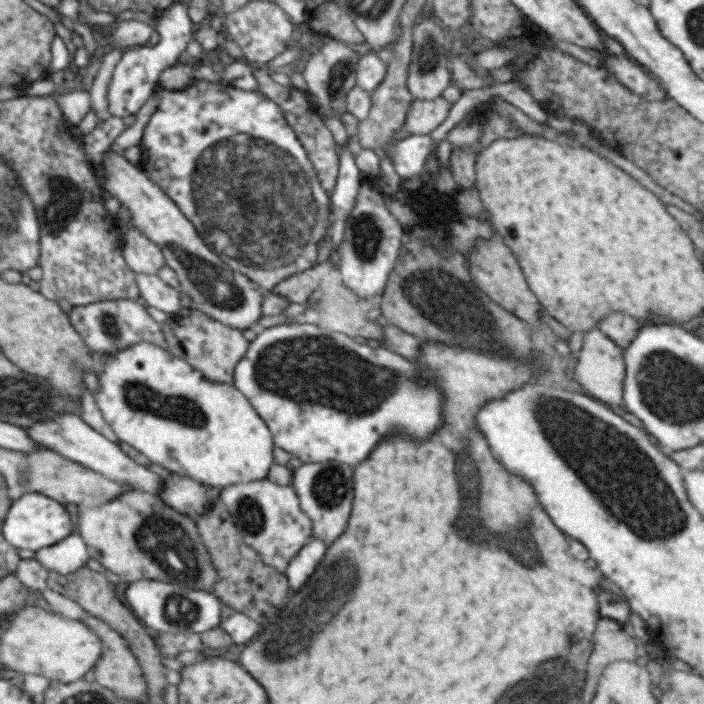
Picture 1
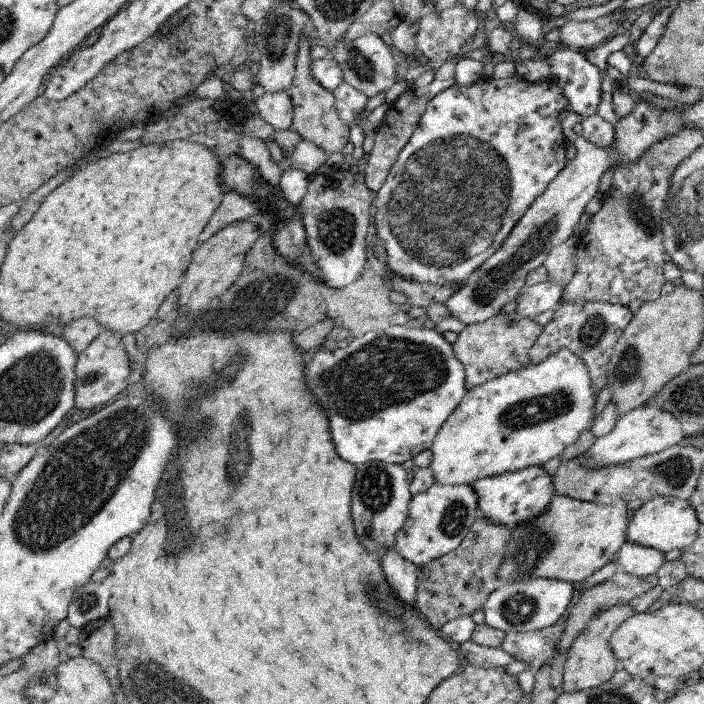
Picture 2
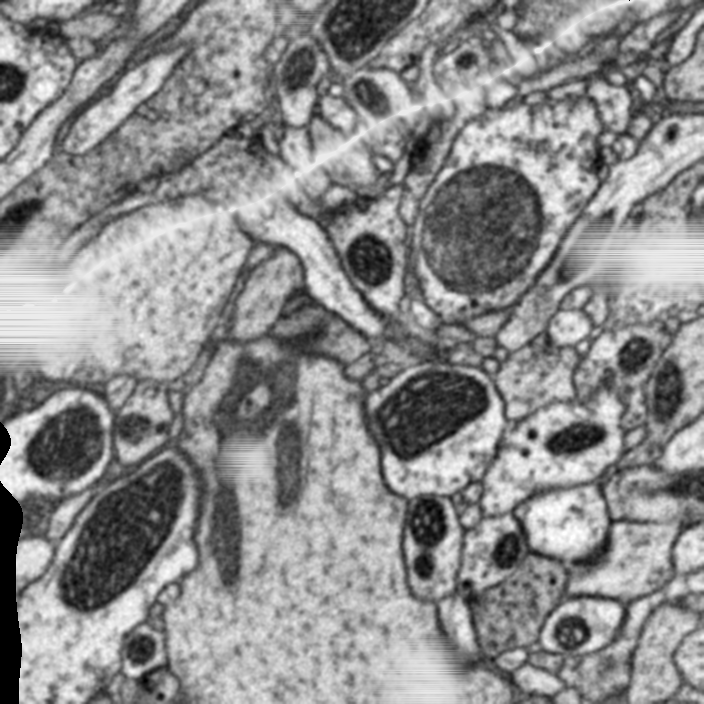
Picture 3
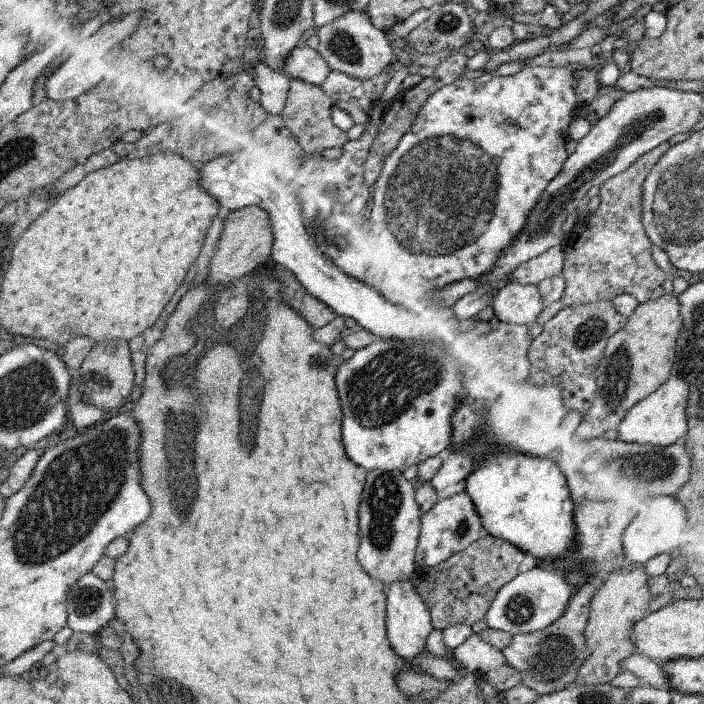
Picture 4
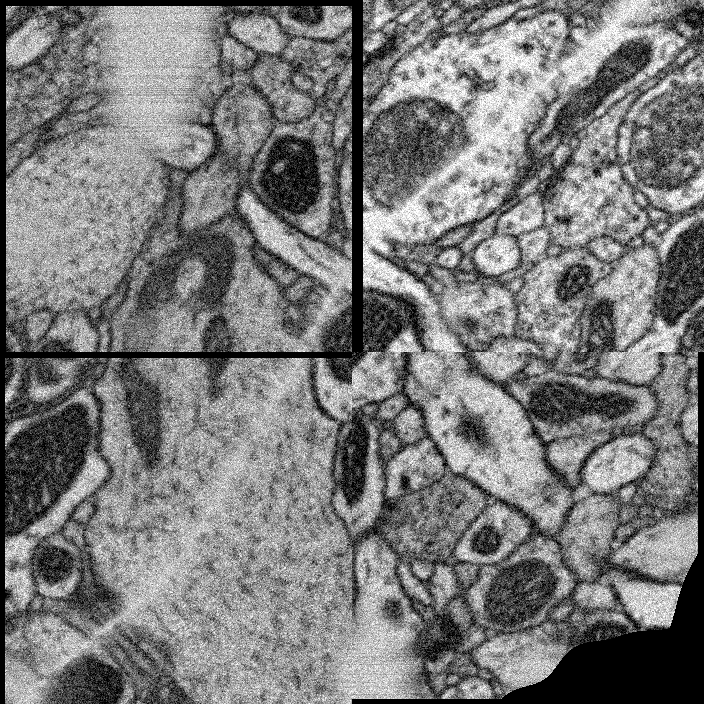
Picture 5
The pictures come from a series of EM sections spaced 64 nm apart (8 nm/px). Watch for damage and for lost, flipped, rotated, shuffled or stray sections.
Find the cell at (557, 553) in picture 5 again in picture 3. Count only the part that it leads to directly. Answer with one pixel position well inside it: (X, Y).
(607, 674)

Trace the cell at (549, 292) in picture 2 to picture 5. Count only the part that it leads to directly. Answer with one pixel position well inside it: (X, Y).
(496, 256)

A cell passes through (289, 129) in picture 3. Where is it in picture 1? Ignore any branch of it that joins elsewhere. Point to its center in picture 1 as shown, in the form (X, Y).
(422, 117)

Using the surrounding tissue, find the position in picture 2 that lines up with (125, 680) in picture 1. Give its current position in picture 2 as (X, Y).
(578, 680)

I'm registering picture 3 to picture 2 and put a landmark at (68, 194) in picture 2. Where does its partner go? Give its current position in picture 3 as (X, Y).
(94, 252)

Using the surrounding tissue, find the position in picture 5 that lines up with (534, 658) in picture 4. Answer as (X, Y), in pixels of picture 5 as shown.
(502, 593)

